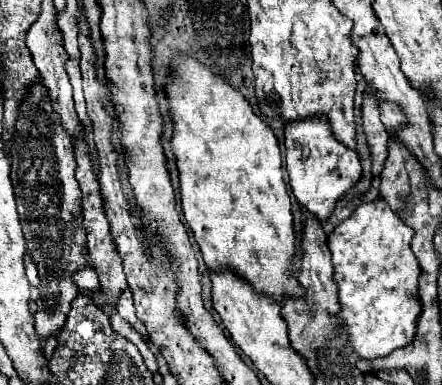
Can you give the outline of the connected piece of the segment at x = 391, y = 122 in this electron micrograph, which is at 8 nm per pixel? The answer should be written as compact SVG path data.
M379 104L379 110L381 110L381 122L385 124L385 128L397 128L397 124L405 124L405 116L401 116L401 112L393 108L393 104Z

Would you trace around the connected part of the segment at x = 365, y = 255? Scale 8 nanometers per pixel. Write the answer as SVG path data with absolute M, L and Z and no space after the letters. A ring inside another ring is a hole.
M381 198L357 206L351 218L341 222L327 238L327 246L333 256L333 272L335 272L333 280L339 288L339 304L341 304L341 310L337 314L339 326L347 332L349 346L355 350L355 354L359 354L359 358L365 360L383 358L389 356L389 352L405 348L413 342L417 330L417 318L421 314L421 304L415 298L421 268L409 246L411 238L413 238L413 228L409 228Z

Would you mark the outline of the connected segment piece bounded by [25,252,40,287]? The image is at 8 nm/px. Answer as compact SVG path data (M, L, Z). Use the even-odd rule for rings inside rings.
M29 252L25 254L25 272L26 276L29 280L29 283L32 286L37 287L39 283L39 275L38 275L38 270L35 268L35 262L31 260L31 256L29 256Z

